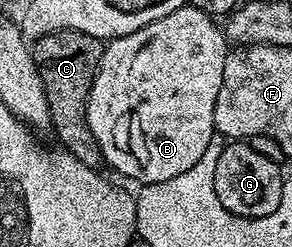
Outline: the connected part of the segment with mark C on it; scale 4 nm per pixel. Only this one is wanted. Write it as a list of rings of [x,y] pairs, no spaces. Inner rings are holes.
[[[53,31],[36,40],[32,49],[39,77],[43,77],[43,93],[47,93],[52,134],[57,134],[57,139],[61,142],[58,144],[80,163],[94,169],[100,168],[105,163],[105,158],[99,149],[99,141],[95,141],[87,125],[87,97],[91,93],[97,66],[105,52],[105,43],[87,33]]]

